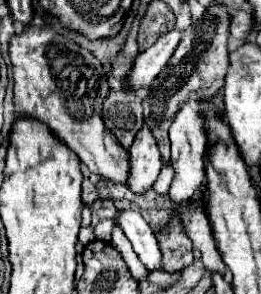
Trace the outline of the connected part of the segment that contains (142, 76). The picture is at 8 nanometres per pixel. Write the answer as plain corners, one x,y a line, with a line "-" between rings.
172,29
166,35
162,35
150,49
146,49
136,57
132,71
128,75
128,85
132,91
140,91
142,87
148,87
152,79
156,79
156,75
164,69
174,49
178,47
182,35
184,35
182,29

